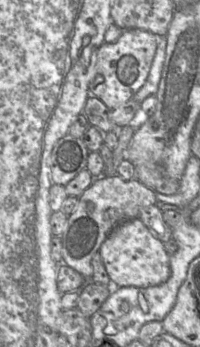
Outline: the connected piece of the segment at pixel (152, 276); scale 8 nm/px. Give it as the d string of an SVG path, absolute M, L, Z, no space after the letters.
M139 218L115 227L101 245L99 253L112 283L118 287L157 286L171 275L170 256L164 249L164 243L154 237Z

